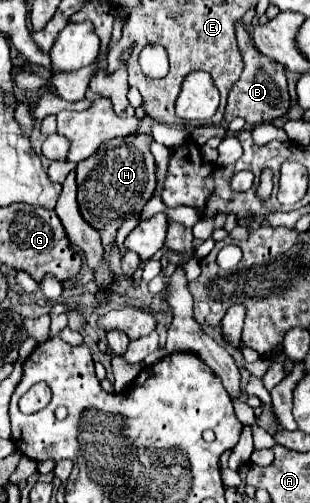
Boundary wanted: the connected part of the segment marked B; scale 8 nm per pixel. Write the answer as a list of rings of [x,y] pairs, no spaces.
[[[237,20],[237,24],[235,24],[235,38],[237,38],[237,46],[241,50],[245,66],[243,66],[241,78],[229,92],[229,100],[227,100],[227,108],[225,108],[225,122],[231,122],[233,118],[239,116],[249,126],[257,126],[257,124],[267,124],[267,122],[271,124],[273,120],[283,118],[291,106],[285,68],[255,50],[249,32],[243,26],[243,20]]]

